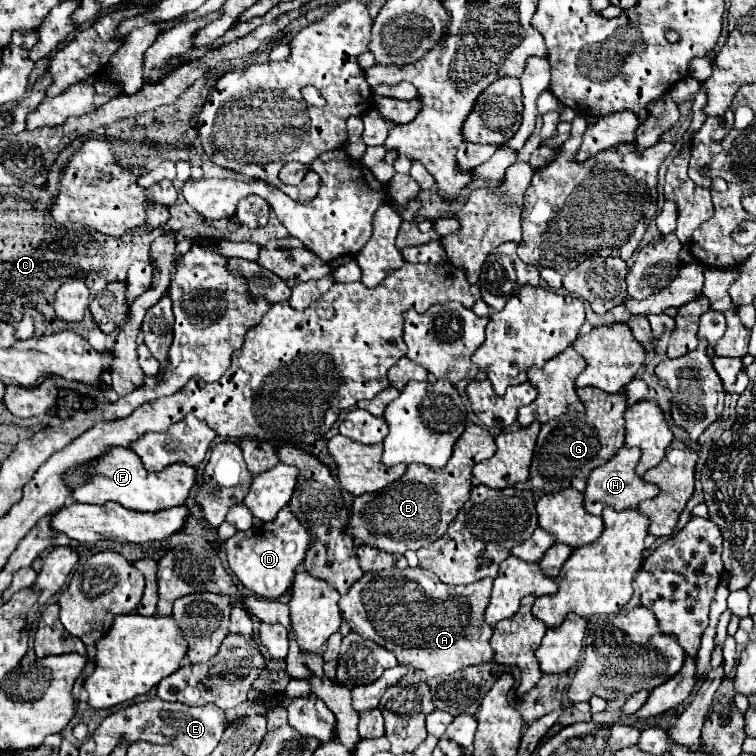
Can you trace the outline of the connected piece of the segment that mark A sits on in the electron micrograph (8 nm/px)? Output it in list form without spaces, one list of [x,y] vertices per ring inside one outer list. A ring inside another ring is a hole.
[[[423,568],[397,570],[397,572],[403,572],[405,578],[399,578],[397,572],[389,572],[389,574],[385,570],[381,572],[383,574],[377,572],[377,578],[375,578],[375,572],[365,572],[361,580],[355,582],[349,588],[349,592],[339,600],[341,614],[349,622],[353,632],[359,632],[363,638],[375,640],[379,646],[393,652],[401,664],[411,664],[413,668],[421,670],[427,678],[433,678],[439,674],[453,674],[467,666],[493,660],[495,652],[489,646],[493,628],[483,618],[483,612],[491,598],[491,588],[493,588],[491,578],[479,580],[475,584],[465,584],[465,586],[449,586],[449,584],[443,584],[435,574]]]

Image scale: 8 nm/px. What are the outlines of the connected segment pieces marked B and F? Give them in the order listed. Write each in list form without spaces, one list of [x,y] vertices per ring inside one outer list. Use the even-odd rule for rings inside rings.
[[[469,424],[455,444],[453,456],[443,468],[427,468],[425,464],[411,464],[407,472],[391,486],[355,498],[353,512],[349,516],[349,534],[359,544],[371,542],[391,554],[403,554],[405,550],[419,550],[439,540],[447,526],[453,522],[461,506],[469,500],[471,492],[471,468],[495,454],[495,438],[481,426]]]
[[[111,450],[107,458],[93,462],[91,466],[71,472],[65,476],[67,482],[73,486],[73,500],[83,504],[105,504],[117,502],[123,508],[135,512],[159,512],[167,508],[175,508],[187,502],[189,492],[195,484],[195,468],[187,464],[173,464],[161,472],[147,472],[139,462],[139,456],[133,450]],[[93,472],[93,476],[89,474]]]

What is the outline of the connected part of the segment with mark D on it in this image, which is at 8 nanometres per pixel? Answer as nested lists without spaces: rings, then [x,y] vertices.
[[[283,506],[275,520],[269,524],[257,524],[251,530],[235,532],[233,538],[225,542],[229,568],[237,574],[237,578],[243,582],[245,588],[249,588],[259,598],[279,598],[285,594],[291,584],[297,566],[303,564],[307,550],[315,544],[315,534],[305,528],[289,510],[289,506]]]

